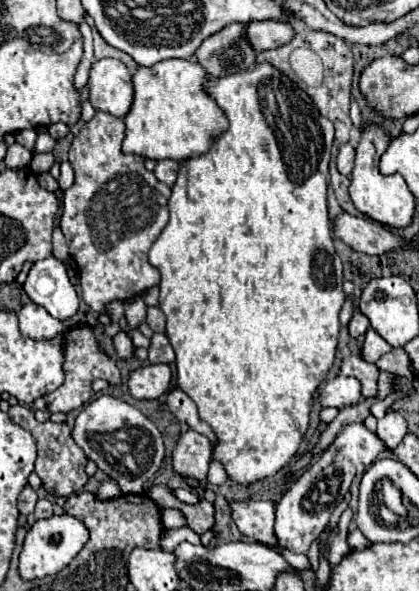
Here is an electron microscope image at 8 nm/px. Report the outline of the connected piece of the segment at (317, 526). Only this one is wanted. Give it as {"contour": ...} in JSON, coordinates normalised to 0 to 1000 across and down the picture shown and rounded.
{"contour":[[[864,714],[826,717],[792,755],[783,755],[773,768],[754,775],[754,782],[702,809],[687,832],[663,849],[654,900],[668,920],[706,937],[730,937],[745,914],[754,914],[778,893],[792,863],[821,846],[845,805],[869,802],[869,795],[888,788],[916,761],[926,761],[926,755]]]}

